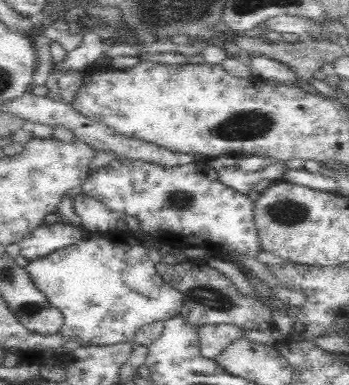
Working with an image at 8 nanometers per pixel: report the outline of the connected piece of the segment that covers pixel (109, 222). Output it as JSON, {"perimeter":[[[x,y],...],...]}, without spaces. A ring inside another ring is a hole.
{"perimeter":[[[83,193],[77,194],[73,203],[74,211],[81,217],[82,228],[93,232],[116,230],[118,212],[109,210],[103,202]]]}

